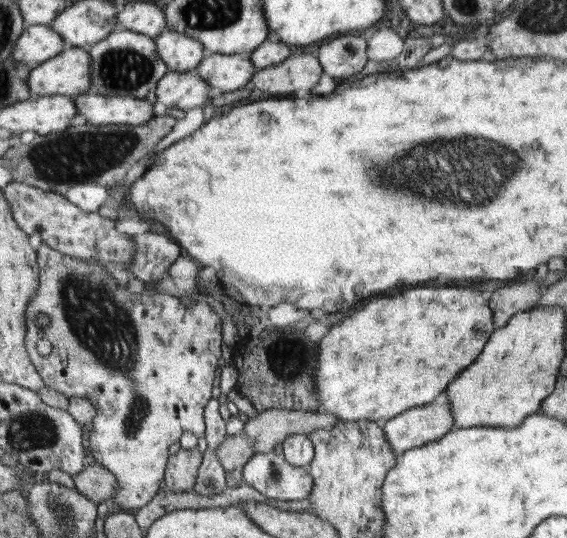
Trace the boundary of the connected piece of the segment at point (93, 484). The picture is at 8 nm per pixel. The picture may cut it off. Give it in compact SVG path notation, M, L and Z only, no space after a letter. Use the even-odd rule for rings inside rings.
M98 463L88 465L84 471L71 477L75 481L77 491L91 499L96 506L102 501L110 504L115 491L119 488L116 476Z

